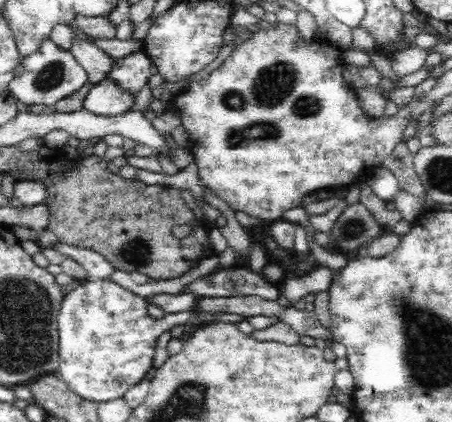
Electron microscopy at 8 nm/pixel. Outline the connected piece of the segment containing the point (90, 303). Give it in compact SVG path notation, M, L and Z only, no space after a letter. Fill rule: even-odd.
M110 279L86 281L63 297L57 316L59 365L54 371L67 387L95 403L118 399L146 377L154 347L163 331L190 323L191 311L168 313L156 320L148 314L144 298Z

